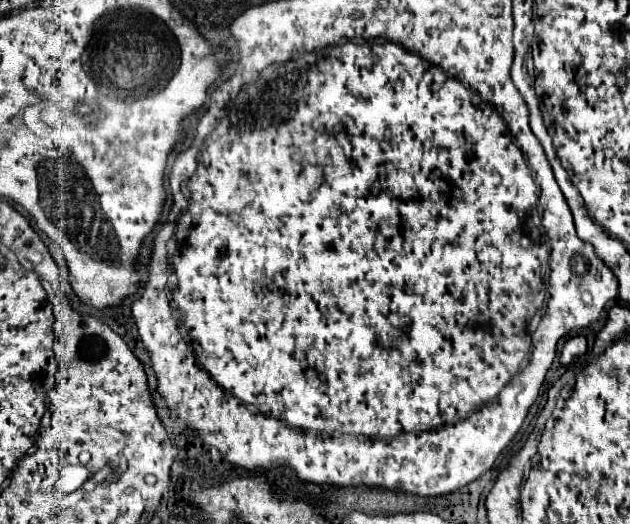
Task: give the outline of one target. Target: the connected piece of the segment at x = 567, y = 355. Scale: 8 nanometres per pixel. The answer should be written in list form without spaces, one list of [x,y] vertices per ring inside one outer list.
[[[583,335],[571,337],[571,339],[565,343],[559,361],[561,361],[561,365],[569,365],[569,363],[573,363],[575,359],[579,359],[581,355],[585,355],[585,351],[587,351],[587,341],[585,341],[585,337],[583,337]]]

